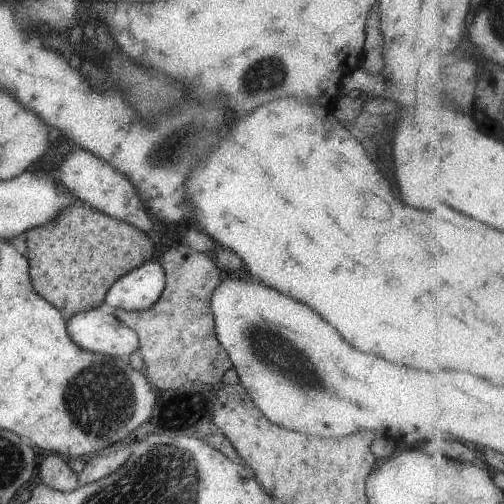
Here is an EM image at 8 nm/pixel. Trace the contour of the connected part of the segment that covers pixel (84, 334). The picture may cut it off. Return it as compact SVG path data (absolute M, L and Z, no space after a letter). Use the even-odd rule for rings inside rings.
M97 307L72 315L66 321L66 332L78 348L97 355L128 358L138 349L135 332L122 326L114 315Z

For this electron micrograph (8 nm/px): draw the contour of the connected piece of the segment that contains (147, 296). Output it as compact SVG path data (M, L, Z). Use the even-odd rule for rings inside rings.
M146 261L123 274L107 293L104 303L113 310L143 311L160 297L166 281L162 267L157 262Z

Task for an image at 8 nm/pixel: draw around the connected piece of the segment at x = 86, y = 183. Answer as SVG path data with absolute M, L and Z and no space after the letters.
M75 150L75 152L67 154L67 158L59 164L54 176L57 176L55 180L67 188L73 196L77 196L79 200L87 202L89 206L101 210L103 214L109 214L127 224L133 224L143 233L151 230L151 218L145 212L143 200L137 196L131 180L127 180L119 170L115 170L115 166L111 166L103 158L99 158L87 150Z

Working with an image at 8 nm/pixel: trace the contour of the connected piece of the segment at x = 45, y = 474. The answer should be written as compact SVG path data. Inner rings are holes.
M56 453L47 454L45 458L39 460L39 464L35 468L35 481L63 493L72 492L81 486L78 476L71 471L66 460Z

